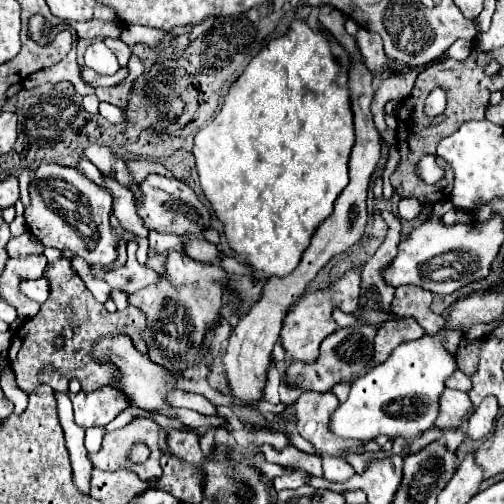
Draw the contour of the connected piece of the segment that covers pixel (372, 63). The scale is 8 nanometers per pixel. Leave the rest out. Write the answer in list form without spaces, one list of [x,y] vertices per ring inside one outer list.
[[[360,29],[356,33],[356,43],[362,53],[364,65],[374,73],[376,69],[384,69],[384,49],[378,33],[372,33],[368,29]]]

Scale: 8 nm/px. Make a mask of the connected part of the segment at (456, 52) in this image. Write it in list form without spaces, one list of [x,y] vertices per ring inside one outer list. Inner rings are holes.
[[[460,39],[460,41],[456,41],[456,43],[452,43],[450,47],[448,47],[448,57],[450,59],[458,59],[458,61],[464,61],[464,57],[468,57],[470,55],[470,51],[472,51],[472,43],[470,41],[466,41],[466,39]]]

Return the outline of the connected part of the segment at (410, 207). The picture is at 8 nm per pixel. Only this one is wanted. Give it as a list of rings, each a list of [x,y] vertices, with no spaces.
[[[400,199],[398,203],[398,217],[406,221],[414,221],[422,211],[422,203],[418,199]]]

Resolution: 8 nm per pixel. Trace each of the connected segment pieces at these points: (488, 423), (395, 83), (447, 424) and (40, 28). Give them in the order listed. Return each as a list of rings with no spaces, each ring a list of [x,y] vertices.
[[[488,397],[480,403],[476,413],[468,421],[468,439],[480,441],[486,439],[494,427],[494,419],[498,413],[498,403],[494,397]]]
[[[418,69],[412,71],[412,73],[406,73],[406,75],[404,73],[396,73],[396,75],[388,77],[388,81],[384,81],[384,85],[380,85],[376,89],[376,97],[372,101],[372,115],[374,115],[374,121],[376,121],[376,129],[380,133],[386,129],[386,123],[384,123],[384,105],[390,99],[400,101],[402,97],[408,97],[418,75],[420,75]]]
[[[444,389],[440,395],[440,411],[438,411],[438,419],[434,425],[440,429],[458,427],[466,413],[472,413],[468,395],[464,391]]]
[[[41,15],[31,17],[29,21],[29,37],[40,45],[45,45],[50,39],[46,38],[43,34],[45,30],[45,20]]]

